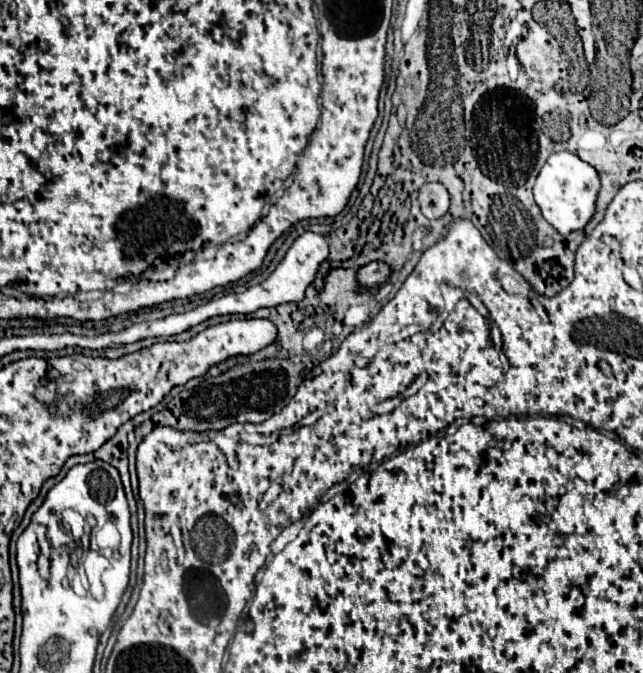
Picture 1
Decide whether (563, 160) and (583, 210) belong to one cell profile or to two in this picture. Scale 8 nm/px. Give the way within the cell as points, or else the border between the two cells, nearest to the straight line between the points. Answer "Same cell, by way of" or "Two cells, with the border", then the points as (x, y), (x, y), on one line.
Same cell, by way of (573, 185)

